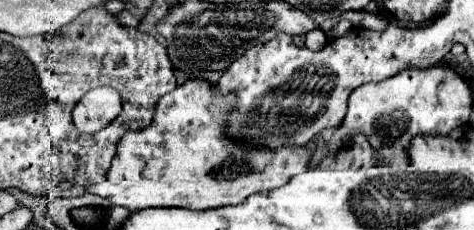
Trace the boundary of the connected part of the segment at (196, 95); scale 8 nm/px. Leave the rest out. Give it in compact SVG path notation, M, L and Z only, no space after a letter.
M207 79L185 81L157 103L147 129L123 133L107 179L99 185L89 185L86 192L107 197L113 205L129 211L145 207L215 209L239 205L249 195L283 187L287 179L303 173L311 161L311 153L323 145L321 137L303 147L281 145L277 149L257 149L249 143L239 145L225 131L231 105L235 105L235 93L223 95Z

